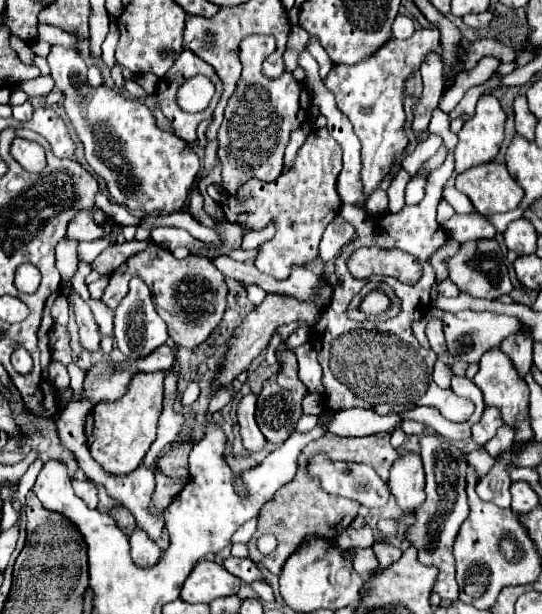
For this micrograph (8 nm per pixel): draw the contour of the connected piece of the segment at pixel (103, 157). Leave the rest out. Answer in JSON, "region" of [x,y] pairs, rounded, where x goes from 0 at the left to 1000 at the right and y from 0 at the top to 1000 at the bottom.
{"region":[[[96,75],[89,88],[89,104],[96,114],[96,127],[103,143],[118,150],[118,176],[122,186],[155,235],[159,261],[170,270],[173,283],[196,300],[203,322],[210,332],[236,336],[255,345],[332,345],[347,339],[347,306],[358,287],[369,277],[369,257],[351,241],[343,228],[325,225],[317,215],[299,212],[288,202],[277,176],[255,163],[240,163],[225,153],[225,147],[199,140],[166,140],[159,127],[159,101],[137,81],[122,81],[114,75]]]}

